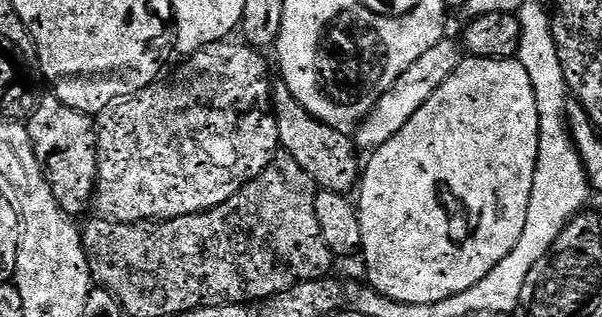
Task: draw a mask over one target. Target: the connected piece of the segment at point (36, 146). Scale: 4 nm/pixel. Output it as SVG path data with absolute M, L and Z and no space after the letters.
M49 94L46 100L44 97L38 103L37 108L27 121L27 127L31 146L39 158L41 168L45 171L45 177L59 202L59 206L68 216L84 217L86 215L84 212L91 208L94 203L97 191L97 125L94 117L87 112L71 110L71 106L67 106L57 99L56 95Z

